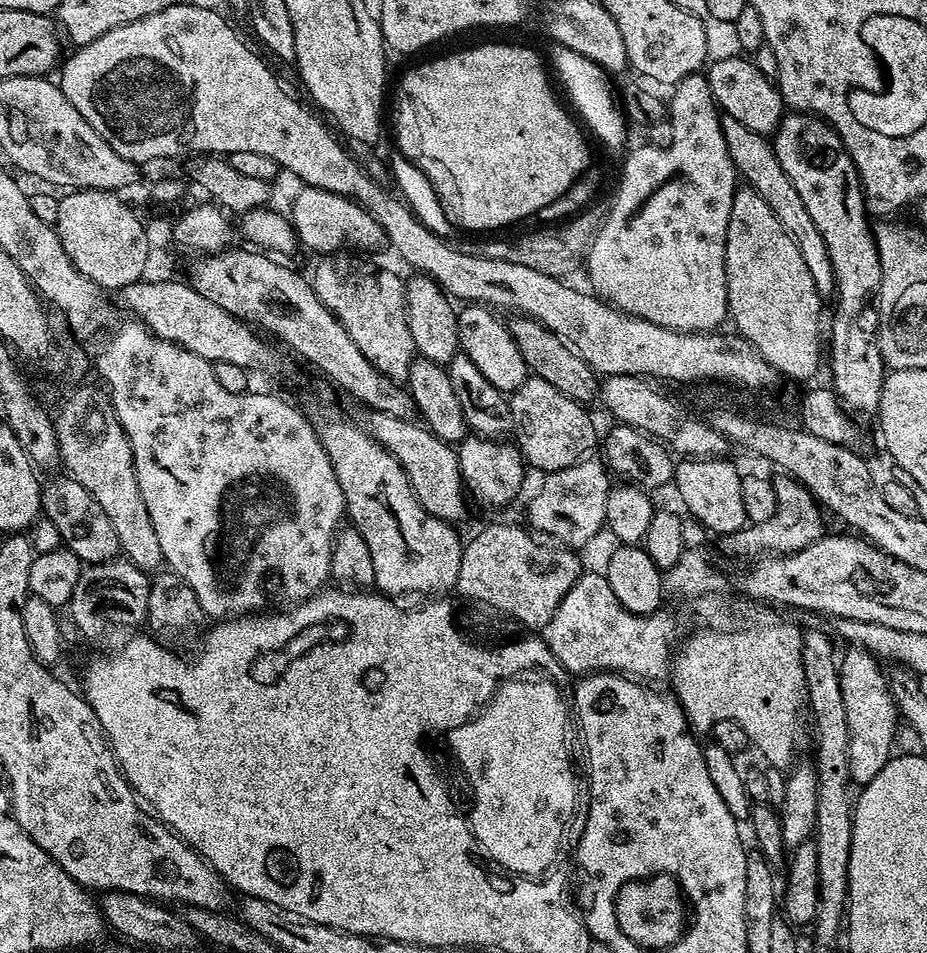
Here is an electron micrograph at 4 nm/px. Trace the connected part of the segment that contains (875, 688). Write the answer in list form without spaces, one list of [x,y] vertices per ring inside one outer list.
[[[852,646],[848,653],[839,657],[839,673],[841,682],[842,701],[845,702],[846,727],[849,731],[849,778],[856,786],[870,783],[874,774],[886,766],[886,762],[894,755],[892,743],[896,740],[896,720],[898,721],[898,709],[896,700],[892,697],[889,677],[883,672],[881,661],[863,646]]]

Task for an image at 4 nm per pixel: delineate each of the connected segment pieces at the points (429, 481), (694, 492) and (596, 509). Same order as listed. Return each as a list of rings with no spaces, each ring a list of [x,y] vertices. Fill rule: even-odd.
[[[369,411],[367,415],[368,417],[362,420],[363,427],[400,463],[410,486],[414,490],[414,494],[418,498],[418,502],[422,502],[424,509],[430,514],[434,514],[434,518],[439,520],[457,522],[456,520],[462,519],[468,512],[469,497],[466,495],[464,479],[460,473],[456,448],[451,443],[438,439],[423,423],[390,418],[388,414],[382,414],[381,412]]]
[[[688,458],[677,463],[674,468],[674,489],[676,488],[677,494],[684,499],[690,514],[688,516],[695,518],[713,533],[723,533],[725,529],[728,532],[739,532],[745,527],[746,521],[743,515],[740,515],[744,510],[741,479],[742,472],[739,472],[728,458]],[[720,511],[736,512],[736,516],[724,517]]]
[[[585,458],[557,472],[547,473],[543,477],[544,485],[537,490],[536,497],[528,504],[527,523],[537,533],[545,532],[540,534],[545,537],[552,536],[559,545],[574,550],[580,550],[580,547],[599,534],[600,528],[602,532],[605,527],[610,473],[603,459],[592,459]]]

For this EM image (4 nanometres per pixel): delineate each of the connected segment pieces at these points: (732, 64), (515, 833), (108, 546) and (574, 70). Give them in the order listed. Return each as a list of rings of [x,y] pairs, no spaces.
[[[743,55],[725,60],[713,61],[706,70],[712,99],[722,109],[723,115],[742,122],[742,126],[752,128],[761,134],[775,133],[776,127],[786,115],[786,105],[780,97],[779,87],[768,80],[762,70]]]
[[[553,680],[546,684],[508,684],[500,696],[496,696],[496,704],[485,712],[477,712],[473,719],[465,724],[460,724],[454,729],[456,736],[456,756],[472,783],[472,816],[470,815],[470,827],[473,836],[478,838],[481,849],[488,848],[488,856],[505,873],[515,874],[520,878],[544,878],[544,875],[556,864],[560,856],[560,847],[564,844],[564,835],[572,824],[572,815],[576,812],[576,776],[572,773],[572,760],[568,757],[568,720],[570,724],[570,708],[564,705],[565,693],[557,688]]]
[[[65,478],[53,484],[45,483],[42,512],[47,520],[58,526],[63,547],[69,548],[85,565],[115,560],[121,555],[118,534],[114,534],[110,518],[106,518],[102,506],[94,502],[90,490],[86,490],[86,486],[77,480]]]
[[[551,41],[549,47],[548,52],[546,51],[546,62],[565,101],[583,122],[589,135],[594,140],[596,138],[610,155],[619,157],[627,149],[628,122],[618,105],[617,97],[616,100],[614,98],[609,73],[590,58],[583,57],[561,43]]]

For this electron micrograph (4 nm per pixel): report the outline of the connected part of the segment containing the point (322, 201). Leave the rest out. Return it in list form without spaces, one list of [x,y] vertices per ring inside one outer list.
[[[307,186],[299,189],[296,201],[292,204],[290,219],[296,230],[296,239],[316,254],[340,254],[345,250],[355,250],[360,254],[376,252],[388,244],[382,226],[360,204],[348,197],[336,195],[321,188]]]

